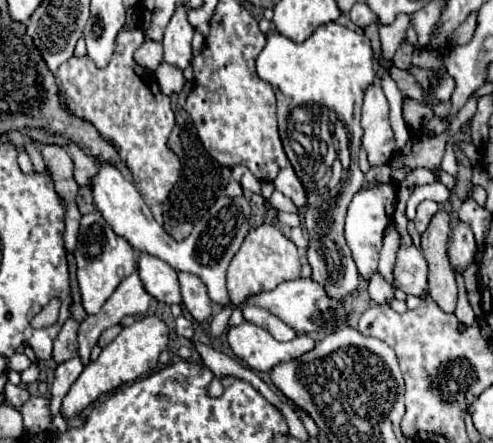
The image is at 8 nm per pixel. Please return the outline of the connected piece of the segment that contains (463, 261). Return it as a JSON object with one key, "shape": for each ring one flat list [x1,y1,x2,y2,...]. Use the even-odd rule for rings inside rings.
{"shape":[[460,221,458,227,452,231,452,239,448,247,448,257,452,261,452,267,456,271,462,271,470,261,474,261,474,251,476,251,476,241,472,227]]}

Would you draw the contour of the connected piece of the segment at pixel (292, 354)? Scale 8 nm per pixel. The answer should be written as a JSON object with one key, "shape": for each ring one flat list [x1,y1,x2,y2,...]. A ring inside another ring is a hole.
{"shape":[[252,323,230,327,228,343,234,355,258,373,268,373,284,361,294,361,312,351,316,345,316,341,308,335,298,335,288,343,276,341,266,329]]}

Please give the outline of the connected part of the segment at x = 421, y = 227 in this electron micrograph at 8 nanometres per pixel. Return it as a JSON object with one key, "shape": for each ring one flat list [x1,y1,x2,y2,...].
{"shape":[[422,201,422,203,418,205,418,209,416,209,416,219,414,219,418,233,424,233,424,231,426,231,430,219,432,219,438,211,440,211,440,205,438,205,436,201]]}

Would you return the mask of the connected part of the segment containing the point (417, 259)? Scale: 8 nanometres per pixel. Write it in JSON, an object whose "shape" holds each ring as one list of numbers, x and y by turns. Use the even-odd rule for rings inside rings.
{"shape":[[402,245,396,255,396,265,394,265,394,287,402,289,406,295,424,295,426,293,426,275,428,275,428,265,426,259,422,257,420,249,414,245]]}

